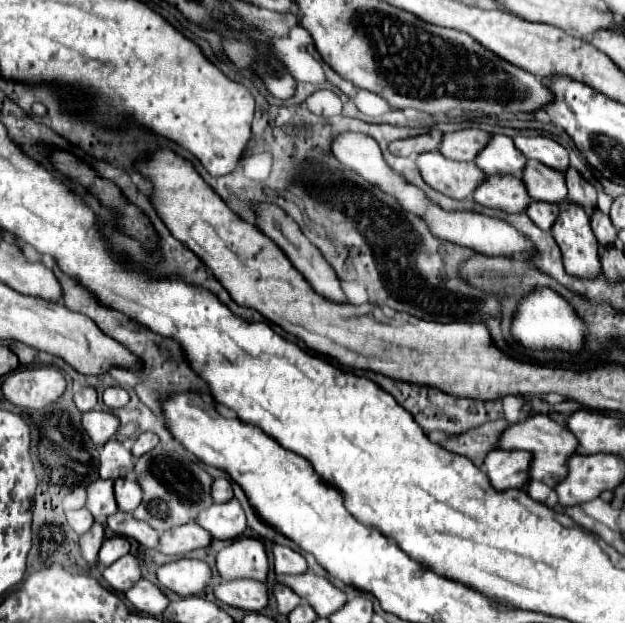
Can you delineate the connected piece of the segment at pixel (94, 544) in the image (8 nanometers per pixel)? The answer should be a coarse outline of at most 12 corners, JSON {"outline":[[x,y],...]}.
{"outline":[[97,521],[79,539],[81,553],[97,565],[105,529]]}

